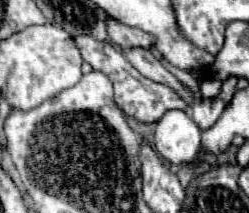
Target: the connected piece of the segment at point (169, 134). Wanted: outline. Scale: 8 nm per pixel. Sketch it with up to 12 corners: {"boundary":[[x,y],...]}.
{"boundary":[[166,112],[154,148],[170,164],[192,162],[200,134],[186,112]]}

